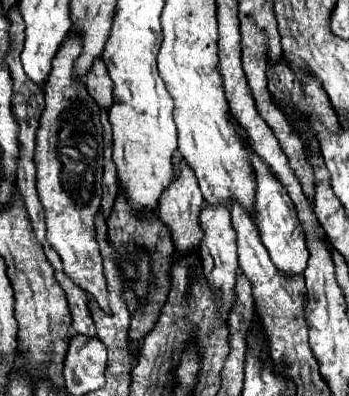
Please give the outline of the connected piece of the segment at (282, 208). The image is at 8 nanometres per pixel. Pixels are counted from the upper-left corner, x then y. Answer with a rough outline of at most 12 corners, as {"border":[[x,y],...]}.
{"border":[[250,149],[256,225],[272,263],[302,275],[308,249],[292,199]]}

